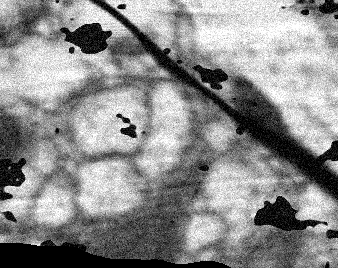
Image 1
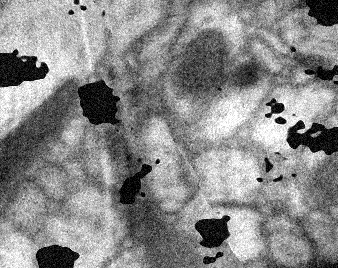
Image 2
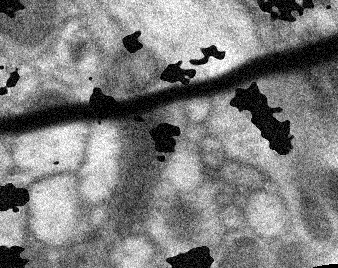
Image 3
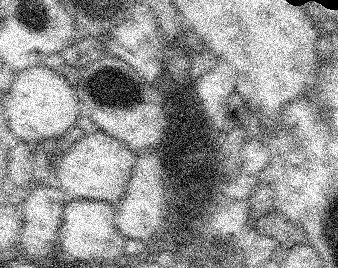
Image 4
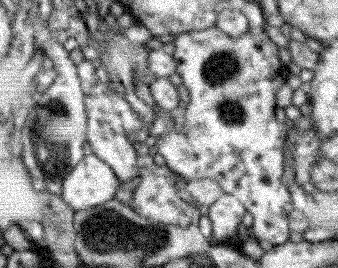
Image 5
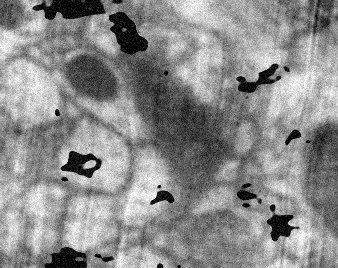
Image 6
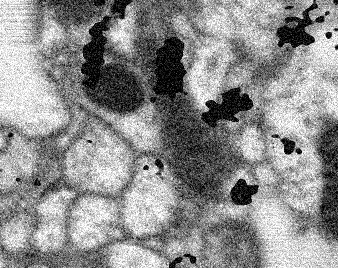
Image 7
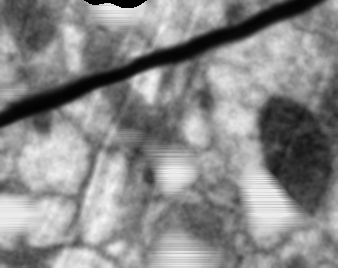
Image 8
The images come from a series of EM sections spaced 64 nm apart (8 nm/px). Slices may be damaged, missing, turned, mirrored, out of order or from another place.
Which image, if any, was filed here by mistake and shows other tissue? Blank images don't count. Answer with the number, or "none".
5

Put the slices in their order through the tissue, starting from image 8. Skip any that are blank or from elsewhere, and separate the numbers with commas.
8, 7, 6, 4, 3, 2, 1

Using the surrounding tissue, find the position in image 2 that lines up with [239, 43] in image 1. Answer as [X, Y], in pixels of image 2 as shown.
[59, 47]

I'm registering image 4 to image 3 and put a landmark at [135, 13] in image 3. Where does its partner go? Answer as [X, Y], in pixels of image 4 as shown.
[204, 20]

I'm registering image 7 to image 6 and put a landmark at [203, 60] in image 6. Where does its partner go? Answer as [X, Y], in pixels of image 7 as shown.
[210, 74]

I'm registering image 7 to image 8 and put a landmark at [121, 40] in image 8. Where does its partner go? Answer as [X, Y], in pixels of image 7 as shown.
[163, 11]

